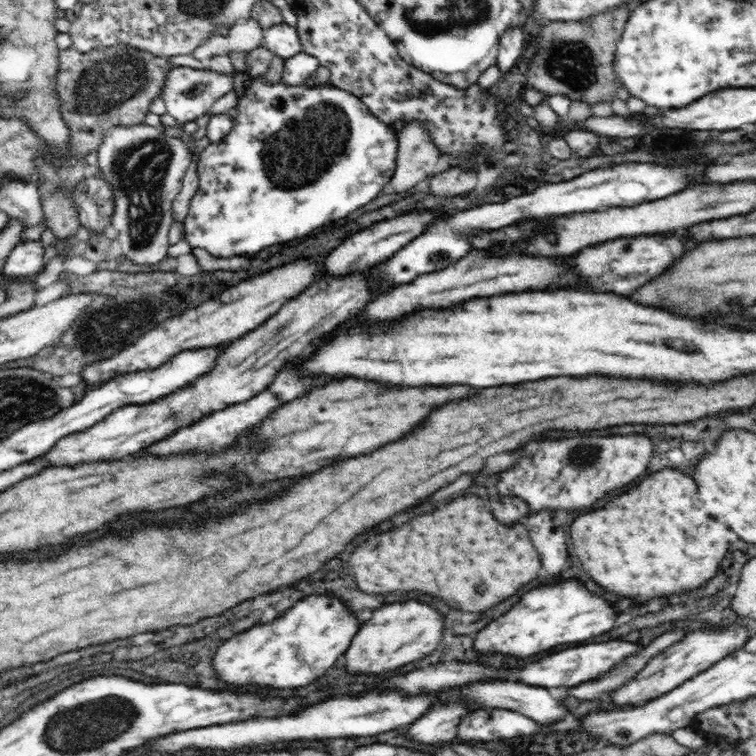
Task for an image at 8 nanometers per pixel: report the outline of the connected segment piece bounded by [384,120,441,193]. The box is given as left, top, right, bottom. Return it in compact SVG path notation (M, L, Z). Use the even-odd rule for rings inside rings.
M408 123L397 134L398 150L394 174L385 191L406 192L420 180L433 176L440 160L441 150L432 142L422 123Z

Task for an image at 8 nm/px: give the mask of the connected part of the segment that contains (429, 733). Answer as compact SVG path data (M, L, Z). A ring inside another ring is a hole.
M460 702L436 704L430 708L428 714L424 714L408 728L408 738L418 744L450 742L456 738L456 726L460 718L468 712L474 712L474 710L466 708Z

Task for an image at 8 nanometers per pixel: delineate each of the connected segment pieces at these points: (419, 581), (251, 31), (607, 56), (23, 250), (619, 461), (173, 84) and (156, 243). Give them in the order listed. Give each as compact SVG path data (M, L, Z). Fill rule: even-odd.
M464 498L454 500L446 508L438 508L436 512L416 516L416 520L406 522L404 526L370 536L368 542L358 546L350 556L350 566L354 568L358 588L366 594L390 594L390 592L422 592L436 598L442 598L450 608L464 610L464 612L484 612L494 604L506 600L508 596L516 594L522 586L538 578L540 572L540 556L532 546L528 530L522 524L502 526L484 506L482 500L472 498L472 502L464 502Z
M257 20L240 21L226 36L216 35L200 45L190 55L199 61L229 53L248 53L265 44L265 36Z
M623 5L580 21L546 24L542 28L542 36L538 38L542 44L540 52L528 64L526 84L540 90L546 97L563 94L571 101L581 100L590 106L596 102L612 102L620 86L613 72L612 52L614 44L623 33L629 14L626 5ZM550 81L554 82L556 92L548 92L548 88L552 88Z
M39 240L18 243L8 256L3 272L6 276L21 277L40 273L45 264L42 261L44 247Z
M646 436L554 440L544 444L536 454L518 460L506 472L500 472L497 487L500 496L520 498L532 513L588 510L610 492L642 476L650 458L652 442Z
M188 66L172 67L166 74L166 84L161 98L165 102L166 112L182 125L205 120L210 107L230 90L233 90L233 77L210 70L194 69Z
M146 124L132 127L114 128L114 132L106 134L98 152L94 156L100 175L112 185L114 193L114 216L112 228L117 230L116 239L120 243L121 254L136 264L157 264L168 256L168 230L172 224L172 202L182 188L182 178L188 165L192 162L192 153L186 142L160 133L158 129Z

